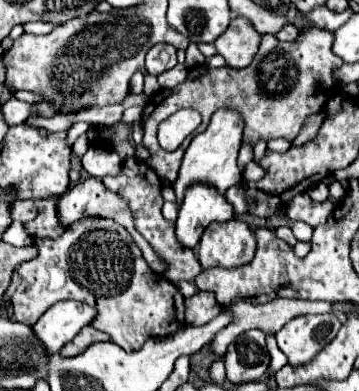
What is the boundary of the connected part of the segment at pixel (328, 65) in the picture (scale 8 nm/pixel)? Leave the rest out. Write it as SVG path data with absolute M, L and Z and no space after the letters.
M311 26L307 30L301 30L297 42L281 42L275 36L265 34L257 56L247 68L207 68L205 64L191 68L185 82L171 90L157 92L143 108L143 144L151 150L151 158L147 160L147 164L163 180L177 180L177 172L181 168L181 160L185 148L189 146L189 140L185 140L175 152L165 152L157 142L157 126L181 108L193 108L203 116L203 124L197 132L203 132L207 128L209 118L217 108L235 108L243 114L247 122L247 140L251 140L253 144L259 138L295 138L305 118L311 112L319 112L337 90L333 68L341 66L343 62L337 60L331 44L331 32Z

